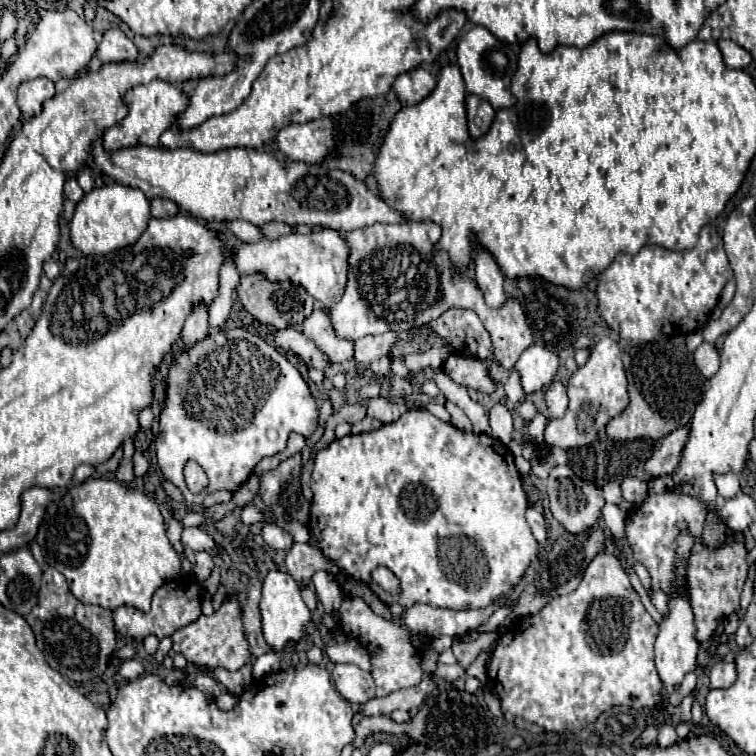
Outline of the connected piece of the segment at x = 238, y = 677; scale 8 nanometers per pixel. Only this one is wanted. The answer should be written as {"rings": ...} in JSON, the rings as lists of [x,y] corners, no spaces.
{"rings":[[[251,663],[245,665],[243,669],[235,671],[235,673],[225,671],[225,669],[209,669],[209,667],[199,667],[199,671],[213,675],[219,683],[223,683],[235,695],[241,695],[245,691],[245,687],[253,683]]]}

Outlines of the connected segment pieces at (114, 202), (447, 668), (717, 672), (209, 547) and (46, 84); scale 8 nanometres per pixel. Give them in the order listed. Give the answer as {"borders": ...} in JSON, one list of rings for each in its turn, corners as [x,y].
{"borders":[[[[121,183],[93,187],[75,205],[75,213],[71,219],[71,243],[83,255],[105,255],[109,251],[133,245],[147,229],[149,219],[149,199],[139,189]]],[[[439,663],[435,675],[443,677],[445,681],[455,681],[455,679],[459,679],[463,675],[463,669],[461,669],[459,663],[455,663],[455,665],[443,665],[443,663]]],[[[719,661],[717,665],[713,665],[711,669],[711,687],[713,689],[727,689],[735,683],[737,679],[737,671],[735,671],[735,663],[733,661]]],[[[187,527],[187,529],[183,529],[183,533],[181,533],[181,543],[185,545],[185,547],[191,547],[191,549],[195,549],[195,551],[207,551],[207,553],[215,553],[215,549],[217,549],[217,543],[213,541],[213,537],[211,535],[207,535],[201,527]]],[[[39,77],[39,79],[31,79],[19,85],[19,93],[17,93],[17,103],[21,107],[21,111],[29,117],[41,113],[41,105],[51,99],[55,95],[55,85],[53,81]]]]}

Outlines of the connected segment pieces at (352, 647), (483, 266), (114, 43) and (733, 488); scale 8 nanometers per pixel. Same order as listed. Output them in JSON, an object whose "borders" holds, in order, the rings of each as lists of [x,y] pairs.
{"borders":[[[[333,639],[325,647],[325,655],[335,663],[353,663],[371,671],[371,657],[369,651],[355,639],[347,639],[345,643],[335,643]]],[[[475,247],[473,249],[473,261],[475,261],[475,273],[477,273],[477,285],[485,295],[485,303],[493,309],[499,309],[505,303],[505,291],[503,291],[503,273],[499,271],[499,265],[487,253],[485,249]]],[[[107,29],[97,47],[97,57],[103,63],[111,61],[137,61],[139,51],[133,41],[119,29]]],[[[735,473],[717,475],[717,477],[713,477],[713,481],[715,481],[715,487],[723,499],[731,499],[741,491],[741,481],[737,481]]]]}

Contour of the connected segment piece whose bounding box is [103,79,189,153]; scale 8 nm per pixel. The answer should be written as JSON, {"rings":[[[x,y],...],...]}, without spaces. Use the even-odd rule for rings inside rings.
{"rings":[[[153,79],[151,83],[143,83],[143,85],[133,87],[131,91],[127,91],[125,99],[129,105],[127,117],[103,133],[103,147],[109,153],[125,149],[125,147],[137,147],[137,145],[157,147],[161,133],[173,125],[175,115],[179,115],[189,103],[187,97],[183,95],[183,91],[179,91],[175,85],[161,81],[161,79]]]}

